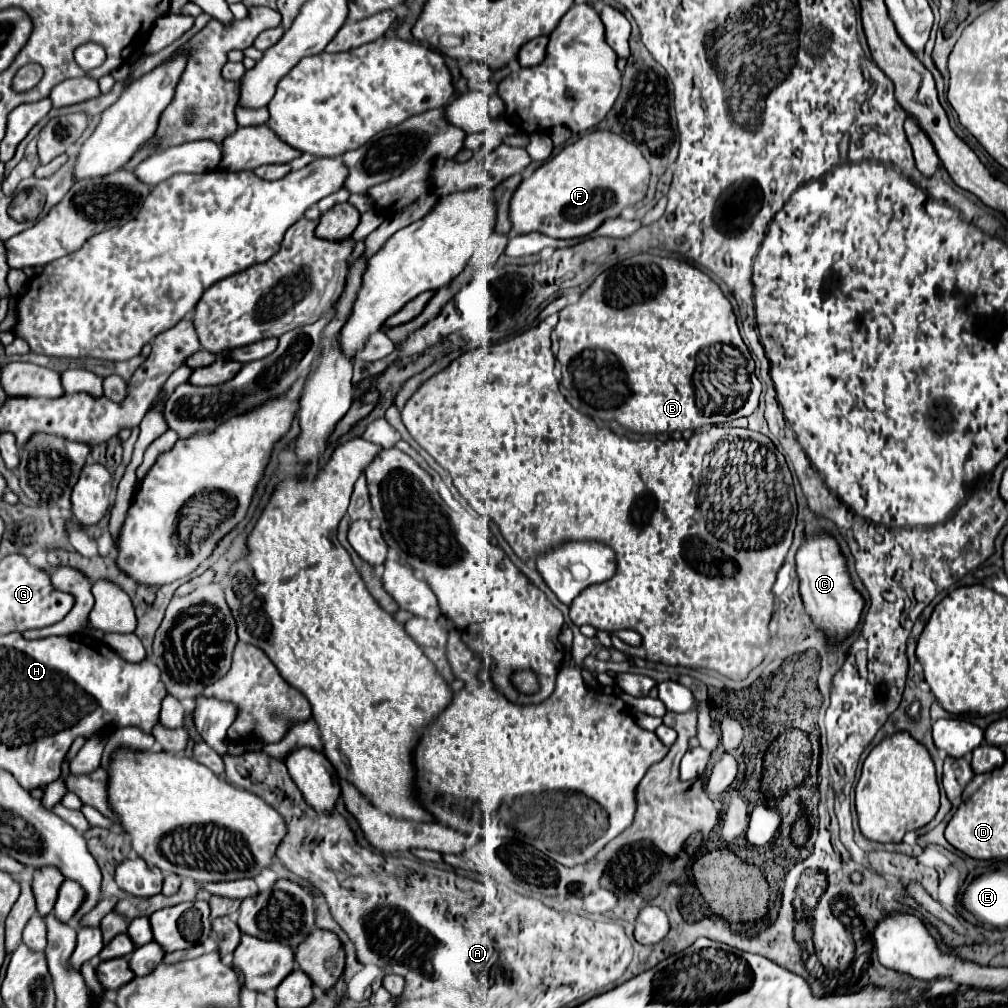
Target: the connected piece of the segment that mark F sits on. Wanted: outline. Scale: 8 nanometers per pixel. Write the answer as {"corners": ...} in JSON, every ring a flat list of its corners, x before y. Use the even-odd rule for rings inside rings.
{"corners":[[594,131,584,135,572,145,566,145,558,155,548,159,542,167,534,171,530,179,524,179,510,201,510,221,514,233,544,233,556,239,572,239,572,237,586,237,596,231,606,219,620,217,624,207,636,205,648,193,650,181,650,165,644,159,642,151,628,143,622,135,612,131]]}

